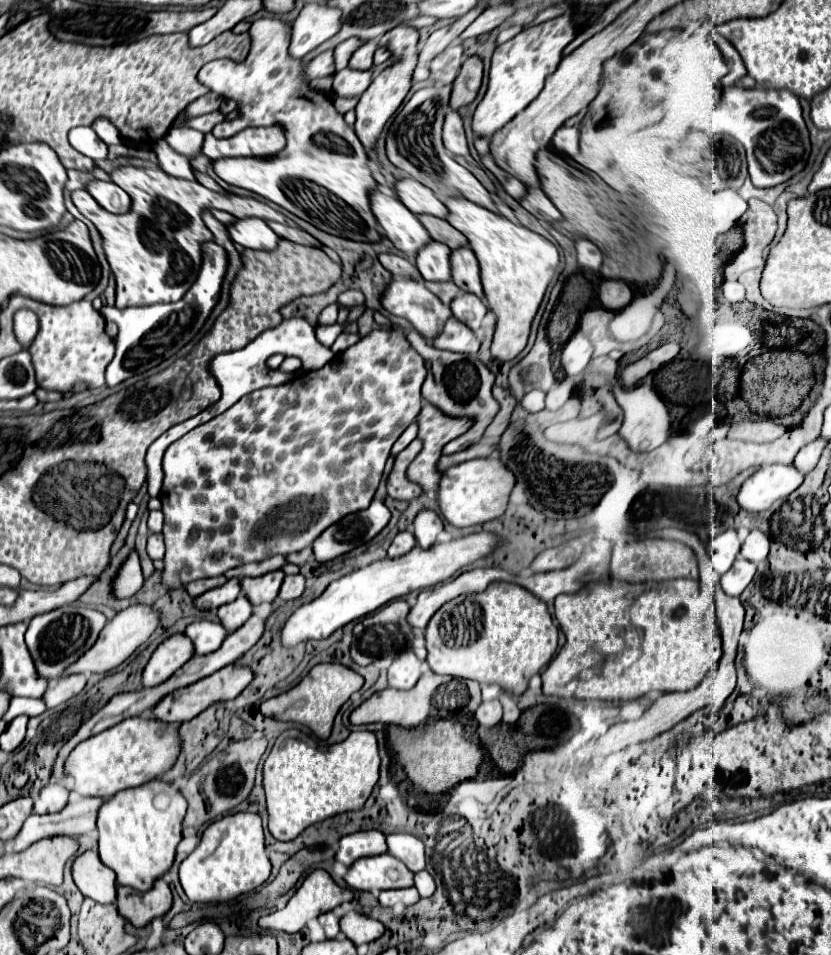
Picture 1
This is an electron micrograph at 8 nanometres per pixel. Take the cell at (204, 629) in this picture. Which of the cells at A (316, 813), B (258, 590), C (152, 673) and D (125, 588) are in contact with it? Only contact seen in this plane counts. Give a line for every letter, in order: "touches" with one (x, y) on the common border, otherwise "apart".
A: apart
B: apart
C: touches (191, 641)
D: apart

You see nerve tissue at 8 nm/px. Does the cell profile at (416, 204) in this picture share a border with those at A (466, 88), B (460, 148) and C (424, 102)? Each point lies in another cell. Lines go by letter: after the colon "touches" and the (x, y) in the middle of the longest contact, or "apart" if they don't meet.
A: apart
B: apart
C: touches (421, 183)

